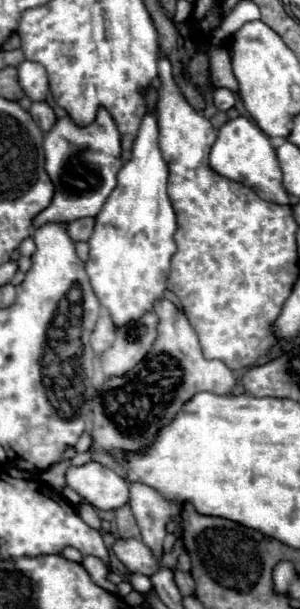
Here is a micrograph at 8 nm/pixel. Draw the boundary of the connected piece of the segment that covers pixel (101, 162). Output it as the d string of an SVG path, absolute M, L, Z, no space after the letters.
M100 109L96 121L88 127L78 127L70 117L56 121L54 129L44 135L46 173L54 183L54 197L52 203L34 217L34 227L50 221L72 223L82 217L96 217L116 187L116 173L122 167L120 151L120 133L106 109Z

